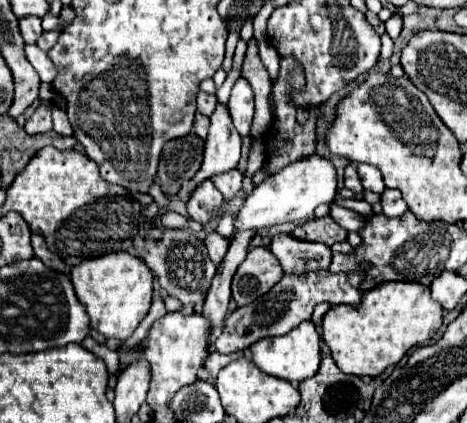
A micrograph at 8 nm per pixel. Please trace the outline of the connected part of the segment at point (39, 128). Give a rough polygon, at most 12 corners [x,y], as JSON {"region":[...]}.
{"region":[[38,106],[26,120],[26,134],[42,134],[52,128],[50,110]]}

